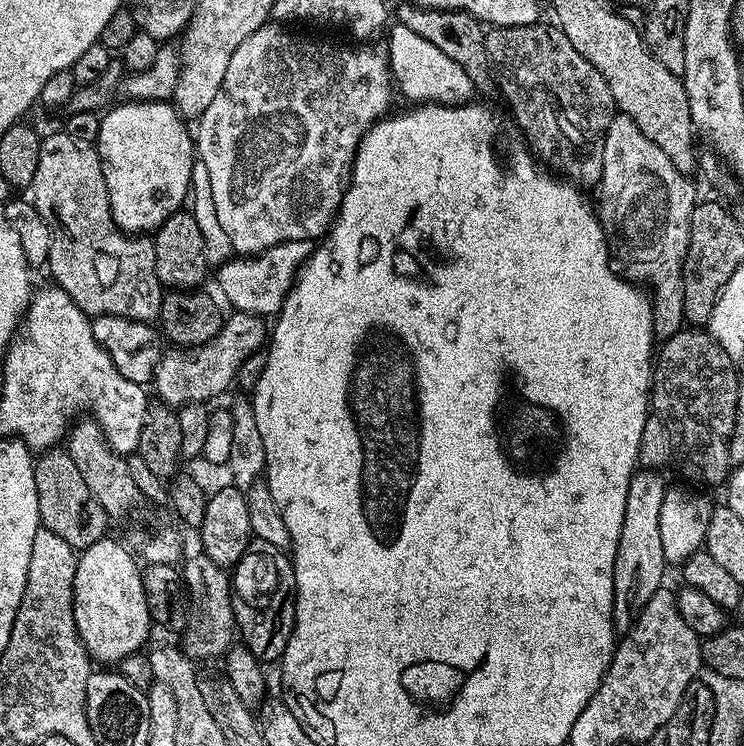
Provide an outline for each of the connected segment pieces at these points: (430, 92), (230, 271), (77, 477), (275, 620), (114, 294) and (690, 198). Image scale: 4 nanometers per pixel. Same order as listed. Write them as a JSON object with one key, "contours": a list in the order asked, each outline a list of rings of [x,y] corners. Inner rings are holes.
{"contours":[[[[396,26],[392,33],[387,33],[390,50],[387,51],[388,64],[392,70],[395,87],[405,96],[408,102],[419,102],[421,104],[466,104],[473,99],[474,89],[470,78],[466,78],[466,70],[462,70],[460,63],[451,56],[442,54],[434,42],[426,38],[420,38],[414,30],[403,26]]],[[[291,240],[278,246],[270,246],[265,252],[255,256],[225,261],[215,273],[216,280],[220,283],[219,295],[224,295],[233,304],[231,307],[235,311],[249,312],[265,318],[275,317],[291,292],[300,267],[312,255],[313,247],[311,240]]],[[[60,446],[49,448],[41,451],[35,457],[34,463],[34,486],[38,486],[41,525],[54,530],[58,538],[70,542],[70,546],[77,550],[89,548],[94,546],[94,542],[105,539],[107,532],[104,531],[110,524],[110,518],[98,502],[98,498],[90,494],[78,466],[74,463],[74,458],[70,458],[68,451]]],[[[253,538],[246,546],[242,558],[238,558],[236,567],[231,569],[232,609],[236,619],[236,630],[243,647],[256,655],[261,662],[279,661],[286,646],[290,642],[290,634],[296,628],[296,575],[292,569],[292,557],[278,546],[270,546],[270,542],[262,542]]],[[[53,130],[40,141],[38,170],[30,189],[30,199],[38,214],[52,228],[52,241],[48,255],[47,271],[52,271],[55,287],[66,290],[70,298],[90,318],[121,316],[131,320],[156,322],[165,289],[156,273],[156,259],[152,240],[144,234],[126,234],[110,214],[110,194],[102,170],[100,153],[91,143],[80,143],[65,130]]],[[[626,115],[613,116],[606,130],[606,142],[602,146],[602,178],[598,185],[600,204],[598,215],[608,240],[609,253],[622,269],[623,275],[637,286],[650,289],[652,301],[652,325],[661,341],[669,340],[675,332],[685,327],[684,318],[684,259],[690,238],[690,214],[698,202],[696,188],[689,177],[666,158],[666,153]]]]}

